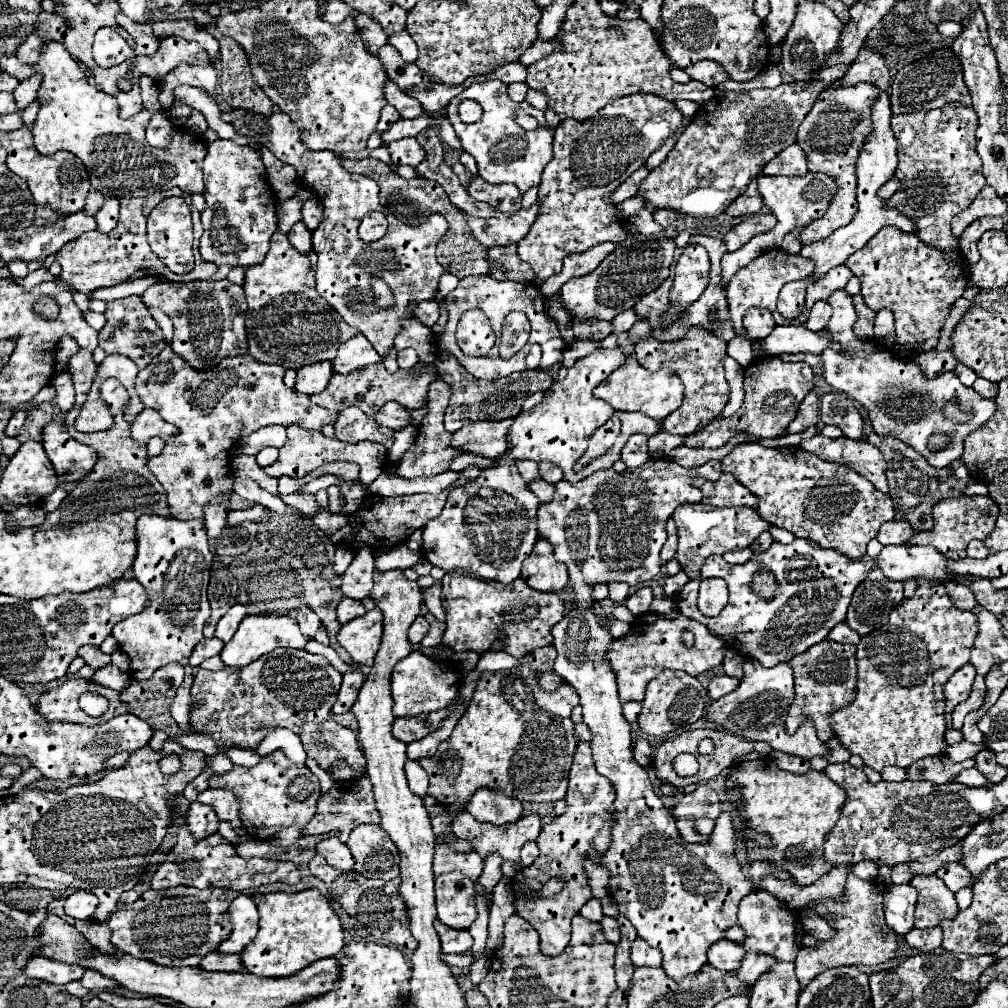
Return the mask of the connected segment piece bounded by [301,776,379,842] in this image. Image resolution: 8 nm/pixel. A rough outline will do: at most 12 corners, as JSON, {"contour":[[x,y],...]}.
{"contour":[[369,778],[337,782],[303,834],[379,824]]}

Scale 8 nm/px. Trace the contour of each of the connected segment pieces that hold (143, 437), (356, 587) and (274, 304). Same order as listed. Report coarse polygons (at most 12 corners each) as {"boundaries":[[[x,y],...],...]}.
{"boundaries":[[[141,410],[131,422],[131,438],[169,440],[175,426],[155,410]],[[357,548],[343,574],[343,594],[353,600],[373,590],[373,550]],[[275,232],[249,266],[249,354],[299,370],[357,334]]]}

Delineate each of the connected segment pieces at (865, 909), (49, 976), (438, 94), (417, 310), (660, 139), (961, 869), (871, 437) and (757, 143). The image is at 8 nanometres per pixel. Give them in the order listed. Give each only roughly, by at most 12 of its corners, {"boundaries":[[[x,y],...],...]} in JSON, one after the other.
{"boundaries":[[[849,870],[849,900],[819,902],[837,936],[801,948],[801,988],[835,966],[875,966],[895,956],[883,918],[885,885]],[[33,956],[21,970],[53,984],[79,980],[85,968]],[[435,84],[419,94],[411,94],[419,100],[423,110],[441,112],[451,98],[457,96],[457,86]],[[439,300],[413,304],[413,314],[425,326],[439,320]],[[635,92],[561,120],[539,216],[517,244],[535,280],[627,238],[611,192],[685,116]],[[959,862],[943,864],[937,872],[951,892],[969,884],[969,872]],[[867,434],[887,462],[895,518],[933,528],[933,506],[969,482],[961,460],[933,468],[893,436]],[[809,84],[717,92],[641,182],[649,208],[723,214],[795,142]]]}

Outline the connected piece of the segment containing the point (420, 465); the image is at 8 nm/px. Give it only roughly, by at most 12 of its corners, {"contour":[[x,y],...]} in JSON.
{"contour":[[429,386],[427,416],[415,446],[397,464],[410,480],[445,472],[453,452],[443,414],[451,388]]}

